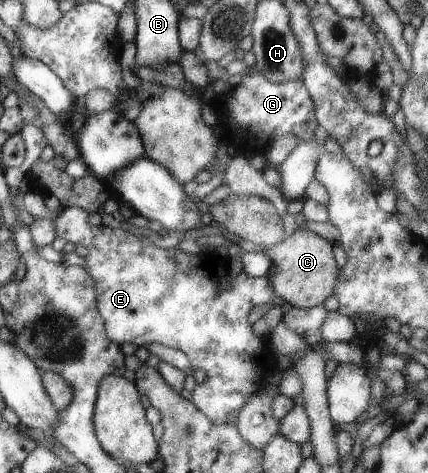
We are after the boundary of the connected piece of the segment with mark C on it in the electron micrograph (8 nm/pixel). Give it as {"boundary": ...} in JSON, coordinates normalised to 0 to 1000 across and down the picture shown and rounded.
{"boundary":[[[699,480],[680,499],[619,533],[633,554],[621,584],[650,634],[692,651],[722,653],[755,643],[780,619],[792,573],[778,548],[778,518],[764,505]]]}

